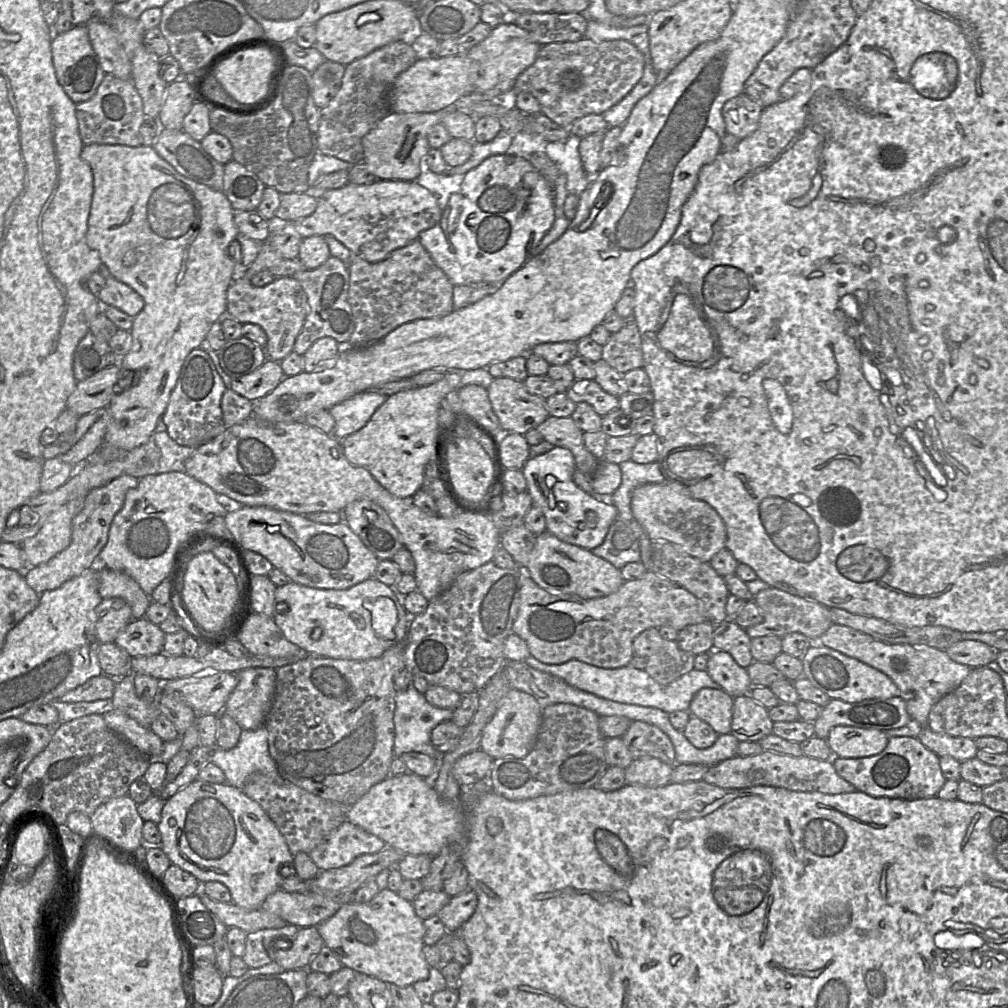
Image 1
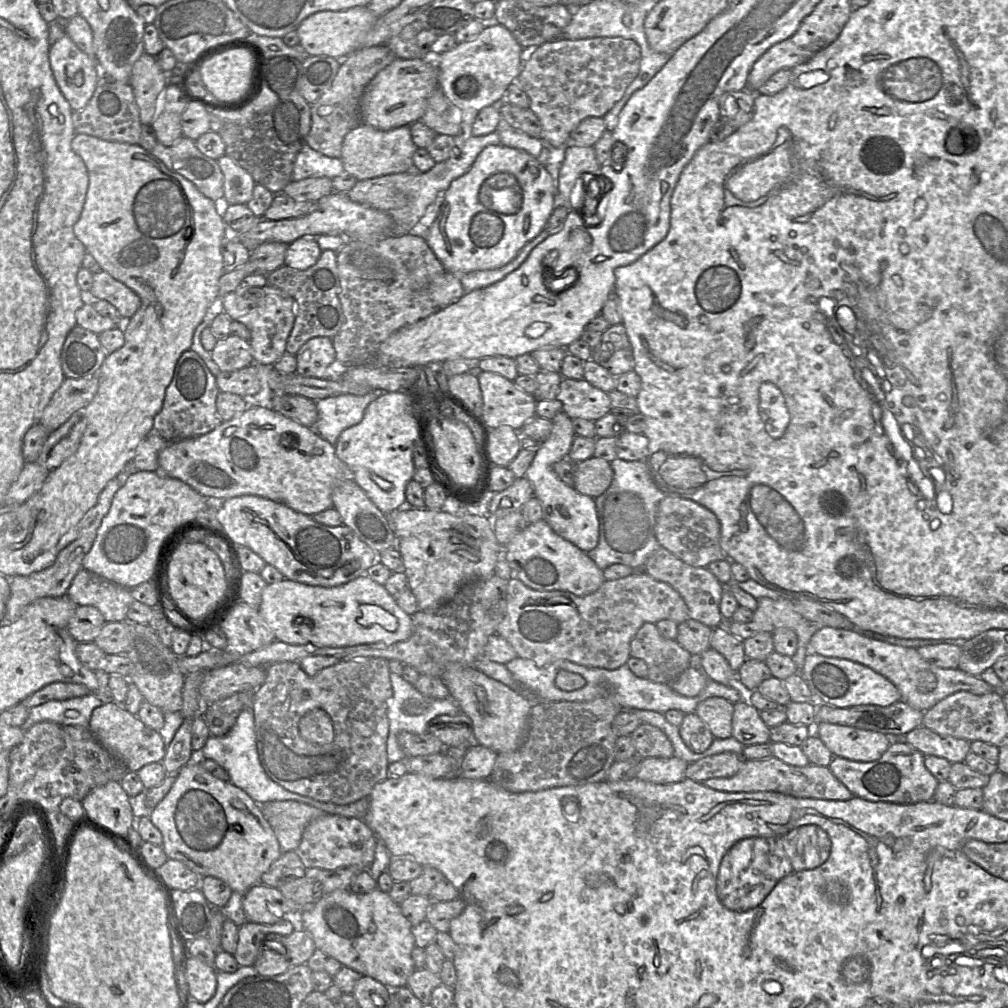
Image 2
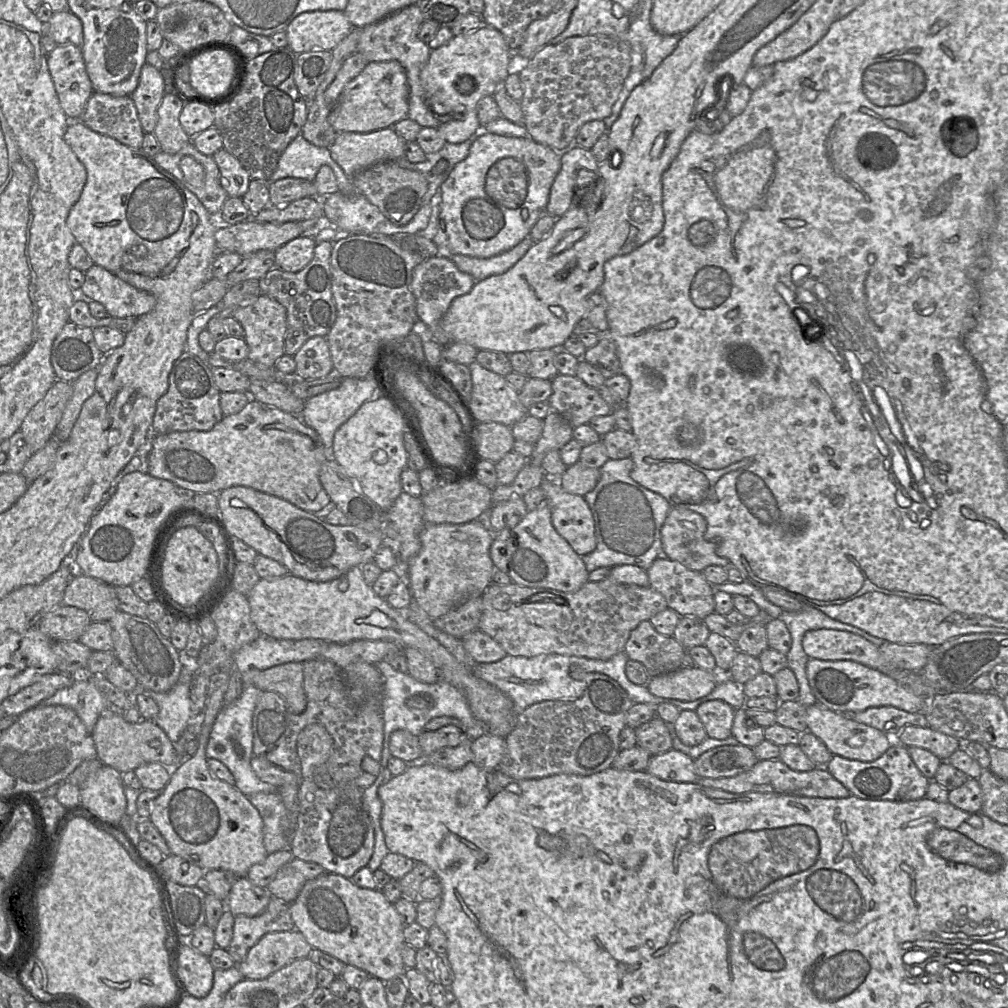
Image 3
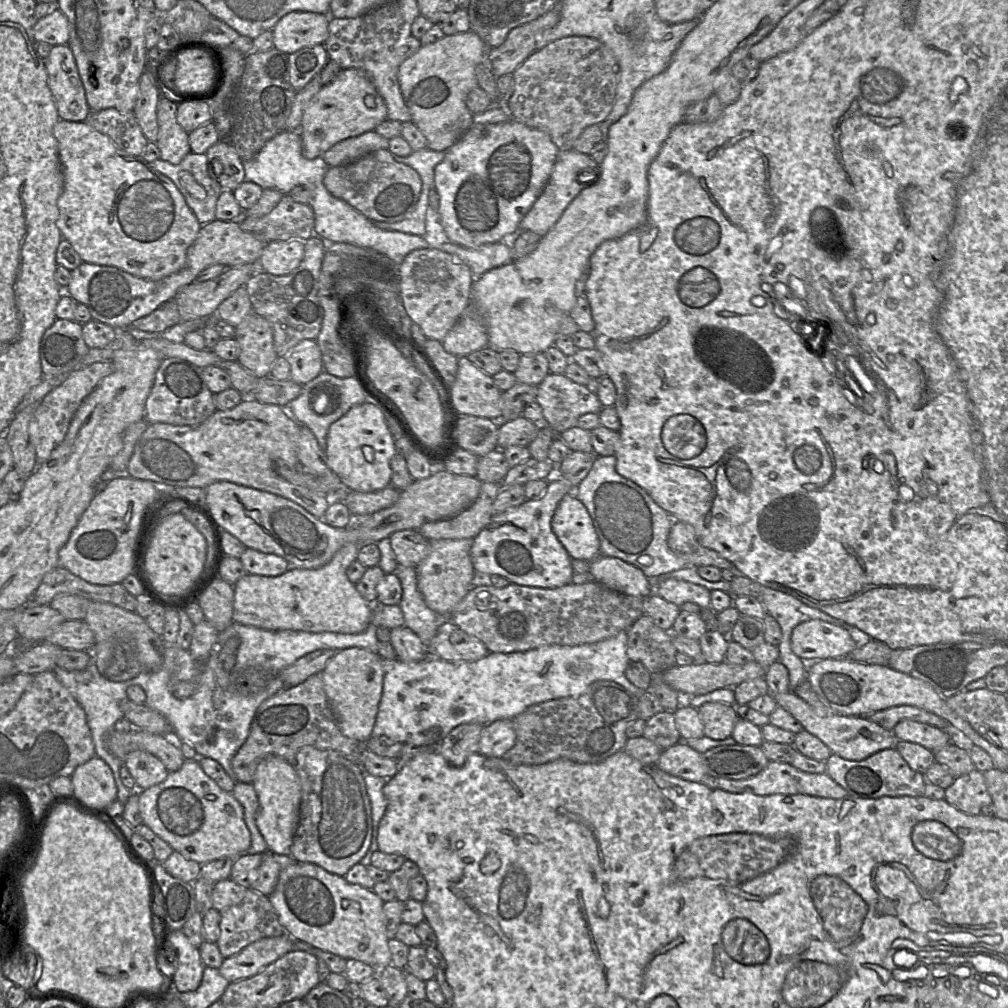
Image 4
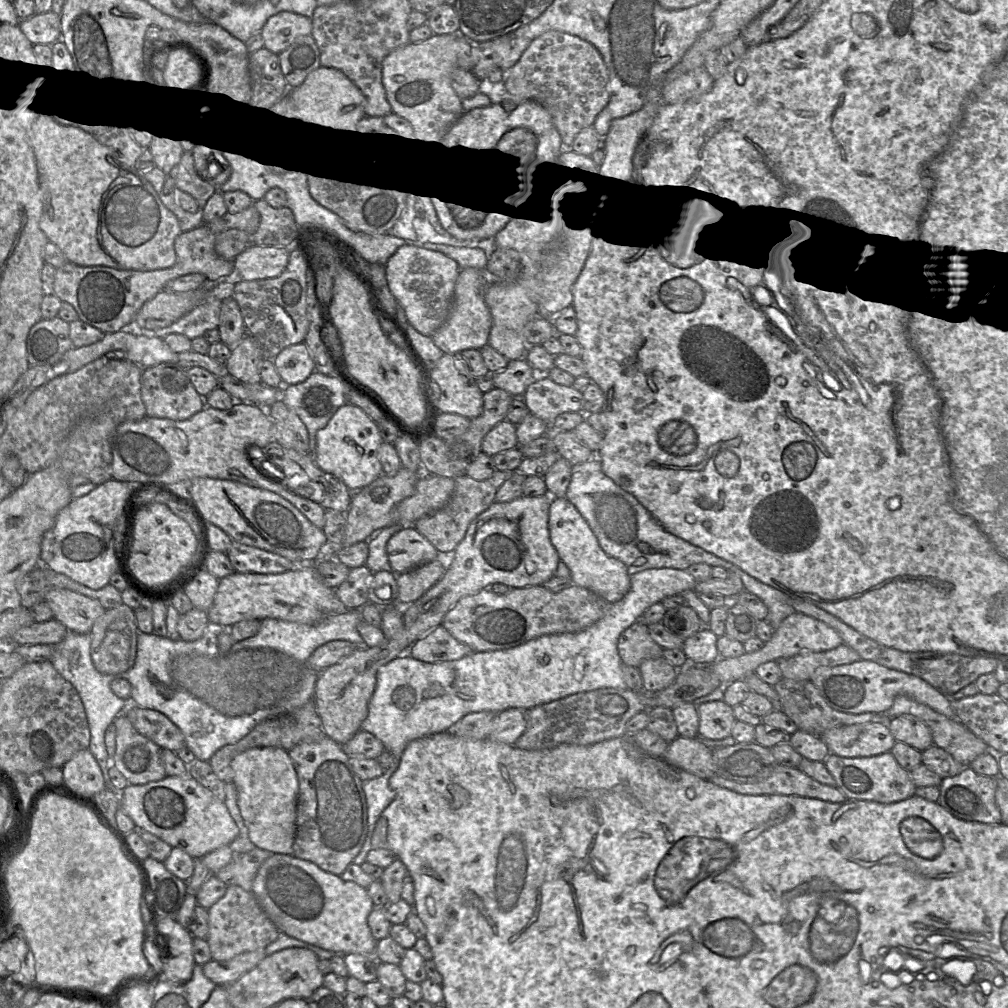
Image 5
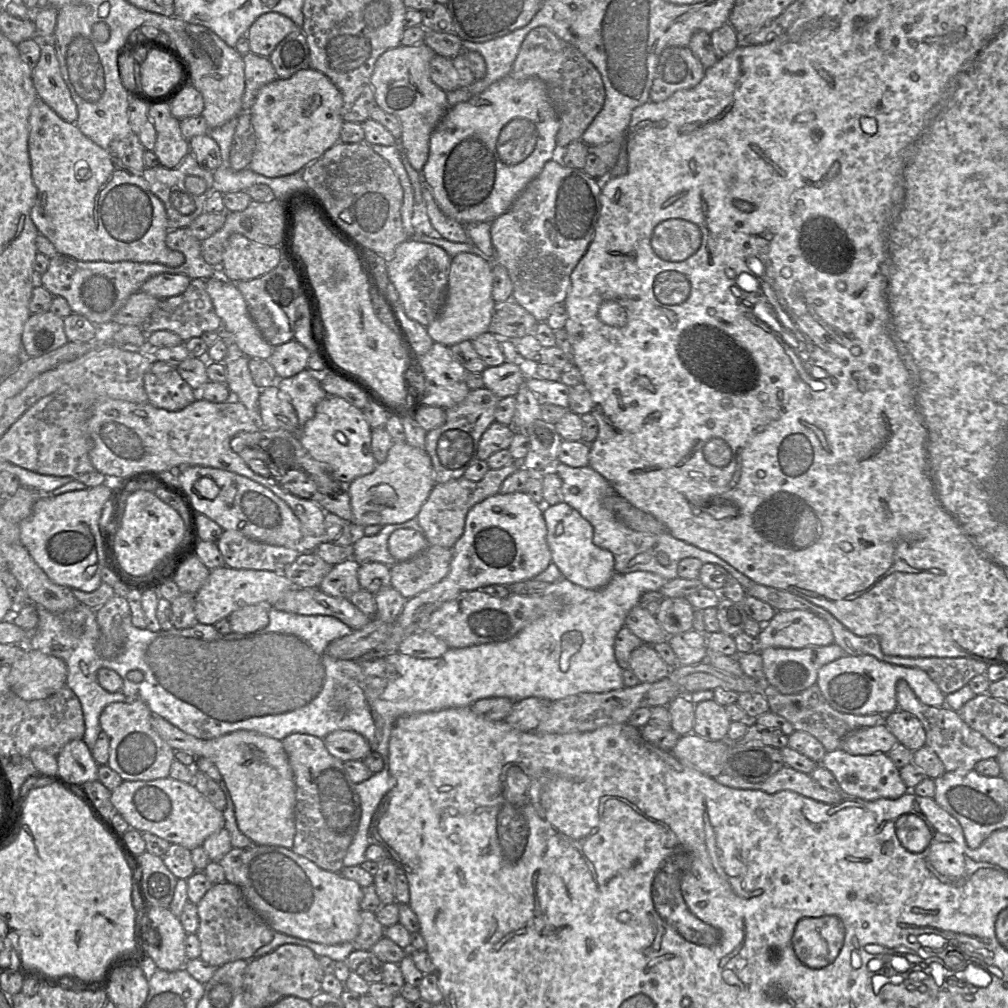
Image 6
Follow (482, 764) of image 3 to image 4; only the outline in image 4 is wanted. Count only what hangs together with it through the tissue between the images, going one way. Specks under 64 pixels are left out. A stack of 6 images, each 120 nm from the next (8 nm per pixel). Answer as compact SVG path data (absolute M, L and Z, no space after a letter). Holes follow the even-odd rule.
M499 719L484 725L479 741L479 753L494 758L503 758L516 741L513 719Z

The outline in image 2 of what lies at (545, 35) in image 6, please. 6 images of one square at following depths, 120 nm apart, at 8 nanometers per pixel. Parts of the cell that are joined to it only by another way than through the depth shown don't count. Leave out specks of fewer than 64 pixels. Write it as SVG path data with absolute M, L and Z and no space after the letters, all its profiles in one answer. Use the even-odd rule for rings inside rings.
M622 37L560 38L538 46L523 63L516 82L529 97L529 109L541 122L543 143L560 147L582 120L603 118L636 78L640 60L639 45Z

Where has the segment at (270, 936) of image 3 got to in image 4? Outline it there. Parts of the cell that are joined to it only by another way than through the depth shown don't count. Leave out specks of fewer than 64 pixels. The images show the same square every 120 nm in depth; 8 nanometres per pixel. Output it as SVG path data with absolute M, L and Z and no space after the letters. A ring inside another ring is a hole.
M288 934L259 939L239 953L225 958L218 970L229 983L247 979L294 950L294 941Z

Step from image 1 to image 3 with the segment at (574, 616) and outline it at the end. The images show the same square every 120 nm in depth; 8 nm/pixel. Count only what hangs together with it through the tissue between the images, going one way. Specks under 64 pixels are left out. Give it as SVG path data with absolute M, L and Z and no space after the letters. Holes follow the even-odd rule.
M611 578L588 581L575 592L562 592L551 588L532 588L516 583L491 584L481 595L483 602L479 630L497 641L511 656L533 657L540 654L563 654L608 660L623 652L631 632L642 622L668 608L662 594L650 586L618 583Z

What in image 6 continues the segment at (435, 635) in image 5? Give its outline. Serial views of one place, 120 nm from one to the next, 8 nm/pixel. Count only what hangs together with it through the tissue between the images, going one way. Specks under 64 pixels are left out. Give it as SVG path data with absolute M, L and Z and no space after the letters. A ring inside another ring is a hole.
M417 631L399 645L398 652L415 658L428 659L442 656L449 650L447 643L428 631Z

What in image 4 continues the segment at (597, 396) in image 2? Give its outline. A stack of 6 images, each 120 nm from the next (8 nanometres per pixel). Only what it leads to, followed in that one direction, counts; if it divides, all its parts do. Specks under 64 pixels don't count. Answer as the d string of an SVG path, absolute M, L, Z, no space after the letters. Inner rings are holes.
M549 373L537 389L535 402L542 408L541 424L558 435L575 427L581 415L599 413L603 408L596 394L564 374Z

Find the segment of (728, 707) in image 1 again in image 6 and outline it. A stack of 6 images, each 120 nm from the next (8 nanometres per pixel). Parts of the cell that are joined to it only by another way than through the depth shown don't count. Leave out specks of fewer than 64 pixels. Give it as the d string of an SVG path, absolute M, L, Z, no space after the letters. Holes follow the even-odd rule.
M713 700L695 705L694 734L711 741L724 741L732 721L725 707Z

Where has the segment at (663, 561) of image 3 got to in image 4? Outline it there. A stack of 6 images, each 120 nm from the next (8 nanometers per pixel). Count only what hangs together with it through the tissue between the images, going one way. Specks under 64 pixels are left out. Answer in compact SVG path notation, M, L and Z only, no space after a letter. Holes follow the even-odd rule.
M667 577L650 580L653 582L653 594L658 594L667 602L678 607L686 602L692 602L705 609L711 608L710 591L703 586Z

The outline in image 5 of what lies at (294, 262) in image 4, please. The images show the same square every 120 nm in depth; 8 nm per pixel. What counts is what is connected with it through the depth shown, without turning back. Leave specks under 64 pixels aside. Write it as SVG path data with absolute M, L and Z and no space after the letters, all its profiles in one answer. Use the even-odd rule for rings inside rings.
M251 246L233 260L232 279L257 280L277 277L286 269L290 254L290 248Z

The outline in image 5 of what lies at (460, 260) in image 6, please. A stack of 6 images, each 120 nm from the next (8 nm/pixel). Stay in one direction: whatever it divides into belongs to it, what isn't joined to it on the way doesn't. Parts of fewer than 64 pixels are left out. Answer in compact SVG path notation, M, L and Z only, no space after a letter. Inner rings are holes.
M462 268L456 280L453 307L445 323L433 334L436 346L444 353L459 354L466 349L481 349L489 342L493 324L489 307L483 298L483 287L489 282L483 270Z

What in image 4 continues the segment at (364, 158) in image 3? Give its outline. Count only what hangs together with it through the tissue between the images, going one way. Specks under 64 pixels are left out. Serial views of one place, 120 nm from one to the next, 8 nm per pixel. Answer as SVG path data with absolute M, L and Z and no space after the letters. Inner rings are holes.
M371 130L339 141L328 149L322 157L330 167L341 166L376 150L387 149L388 145L389 139Z

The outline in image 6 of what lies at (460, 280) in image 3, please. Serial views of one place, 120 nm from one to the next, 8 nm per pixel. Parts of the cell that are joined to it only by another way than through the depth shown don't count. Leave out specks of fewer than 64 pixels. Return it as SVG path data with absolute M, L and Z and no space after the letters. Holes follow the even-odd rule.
M407 239L397 246L393 259L388 262L389 280L399 294L403 310L410 319L424 327L428 327L438 317L445 304L451 261L452 257L441 247Z

